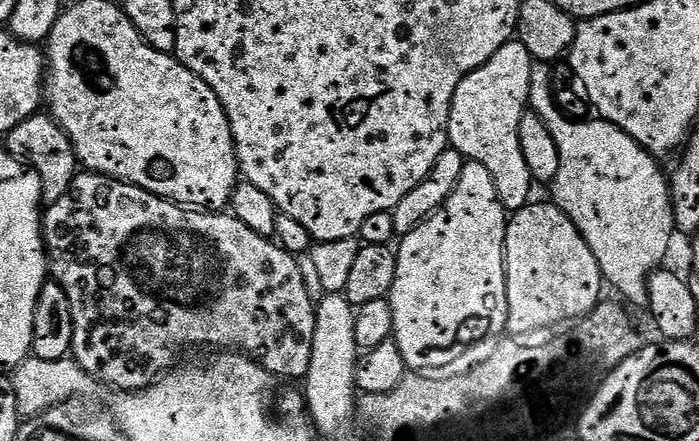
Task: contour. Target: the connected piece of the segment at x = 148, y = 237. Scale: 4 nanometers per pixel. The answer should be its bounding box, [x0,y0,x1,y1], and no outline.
[42,171,316,392]

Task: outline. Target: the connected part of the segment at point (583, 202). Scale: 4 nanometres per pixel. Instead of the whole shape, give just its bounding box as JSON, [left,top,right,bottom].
[530,62,676,312]

